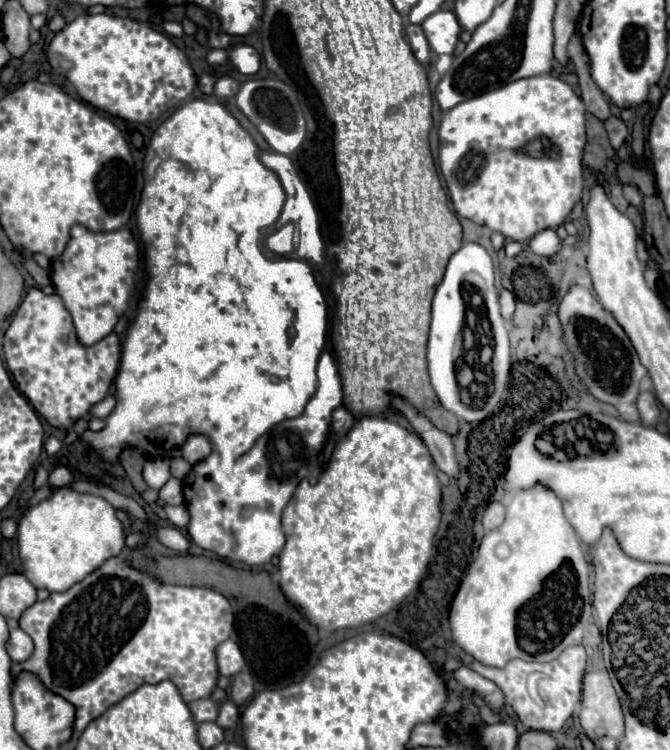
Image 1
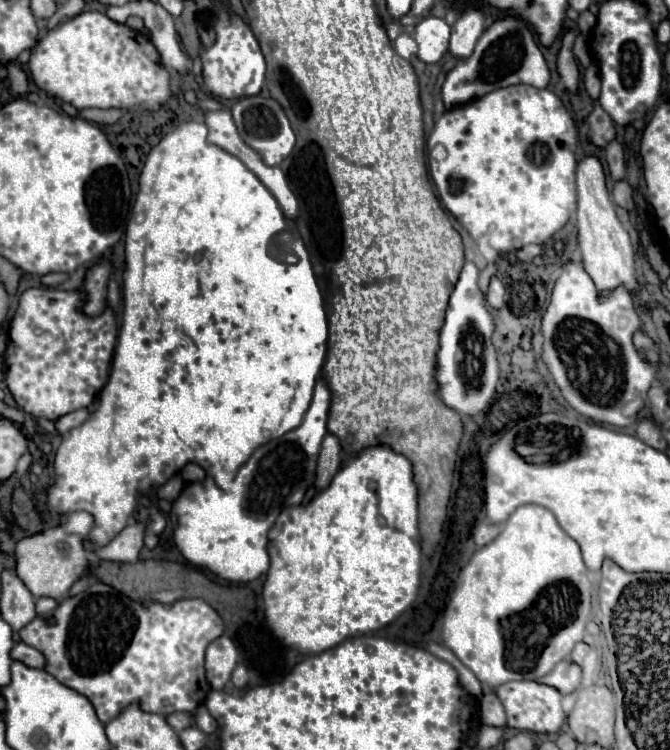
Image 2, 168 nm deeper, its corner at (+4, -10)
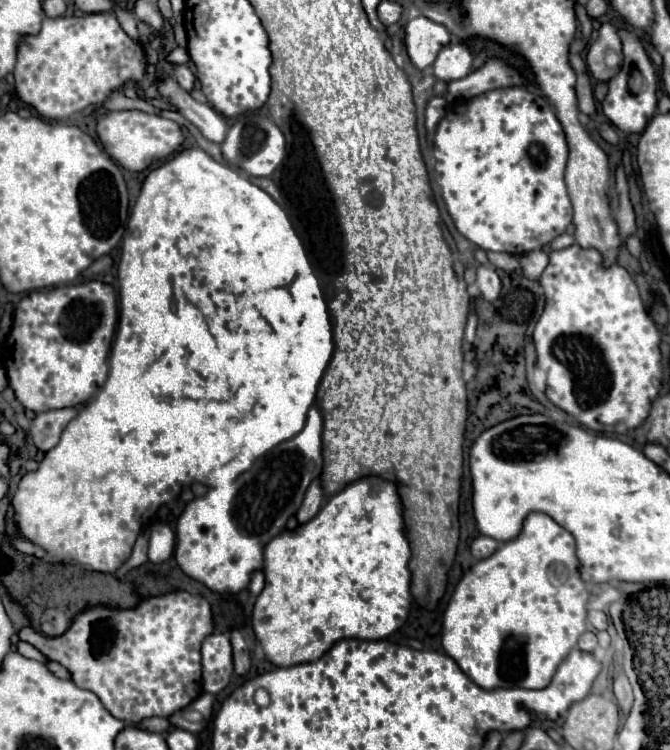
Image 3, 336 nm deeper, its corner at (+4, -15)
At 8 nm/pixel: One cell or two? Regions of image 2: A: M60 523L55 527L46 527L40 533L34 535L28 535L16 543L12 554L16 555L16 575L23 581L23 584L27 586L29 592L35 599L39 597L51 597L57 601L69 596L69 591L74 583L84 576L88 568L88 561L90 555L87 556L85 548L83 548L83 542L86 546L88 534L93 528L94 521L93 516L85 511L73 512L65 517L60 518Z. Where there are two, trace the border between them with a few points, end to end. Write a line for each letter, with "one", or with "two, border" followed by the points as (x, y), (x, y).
A: one

